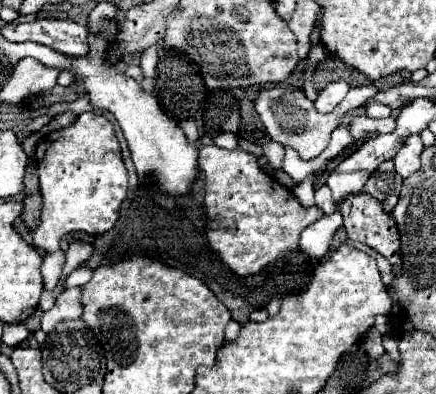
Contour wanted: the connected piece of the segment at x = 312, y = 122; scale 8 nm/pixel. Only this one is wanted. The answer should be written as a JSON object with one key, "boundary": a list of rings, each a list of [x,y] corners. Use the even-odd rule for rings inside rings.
{"boundary":[[[279,84],[273,88],[263,88],[253,104],[273,141],[295,148],[303,160],[313,160],[329,146],[331,132],[341,124],[341,118],[346,113],[343,112],[343,108],[347,108],[347,95],[333,112],[319,114],[313,102],[307,100],[299,88]]]}

